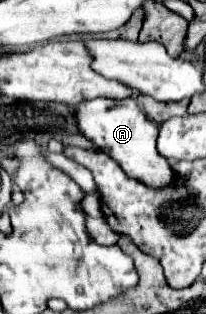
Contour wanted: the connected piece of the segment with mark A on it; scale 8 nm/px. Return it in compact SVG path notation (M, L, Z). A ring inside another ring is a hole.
M133 98L121 102L125 108L115 108L115 100L89 100L85 104L75 106L77 124L83 136L87 136L95 146L99 146L103 152L107 152L125 172L129 178L141 180L149 188L165 188L173 186L177 182L177 176L173 176L173 168L169 160L165 160L155 146L159 128L143 114L143 110L137 106Z

